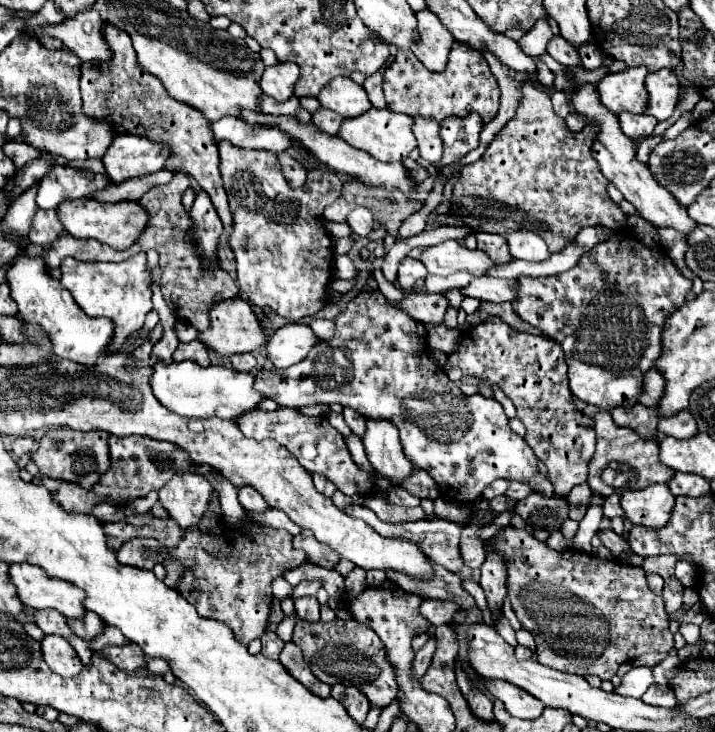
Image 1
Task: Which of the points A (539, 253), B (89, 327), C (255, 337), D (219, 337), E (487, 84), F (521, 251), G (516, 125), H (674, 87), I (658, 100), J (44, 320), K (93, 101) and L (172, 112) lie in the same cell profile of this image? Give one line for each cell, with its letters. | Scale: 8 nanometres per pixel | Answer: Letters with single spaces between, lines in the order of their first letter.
A F
B J
C D
E
G
H I
K L

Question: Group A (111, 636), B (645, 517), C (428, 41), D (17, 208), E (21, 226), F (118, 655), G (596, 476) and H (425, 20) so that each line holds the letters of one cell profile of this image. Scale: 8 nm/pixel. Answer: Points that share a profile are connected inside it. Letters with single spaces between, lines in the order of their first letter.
A
B
C H
D E
F
G

